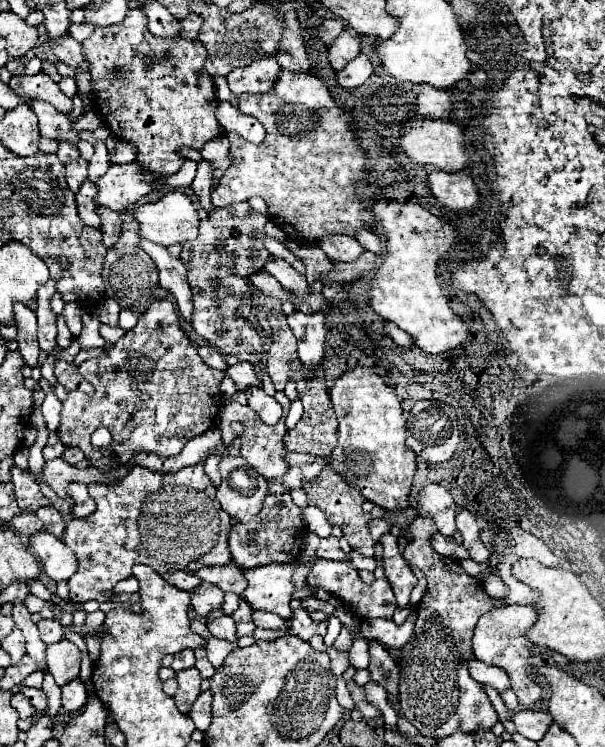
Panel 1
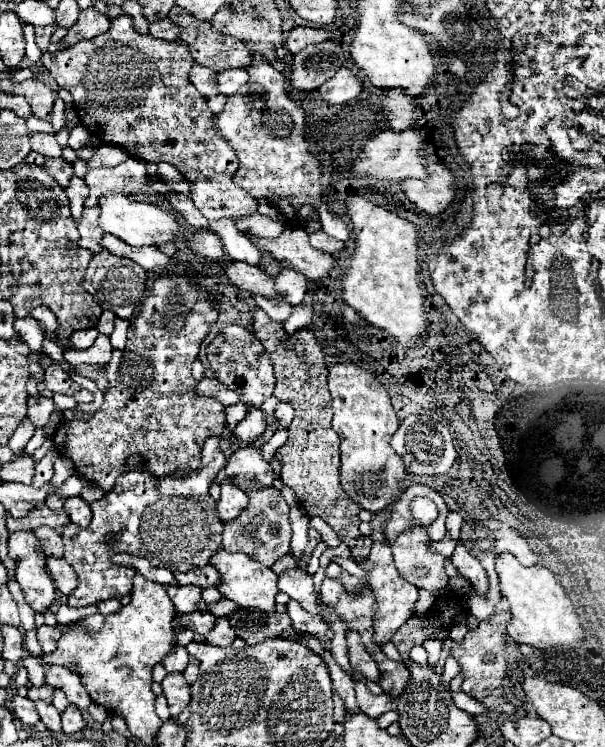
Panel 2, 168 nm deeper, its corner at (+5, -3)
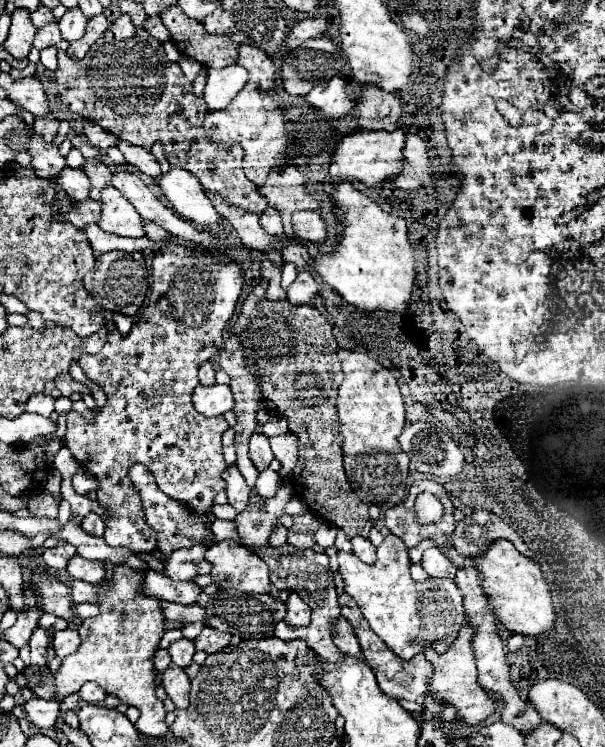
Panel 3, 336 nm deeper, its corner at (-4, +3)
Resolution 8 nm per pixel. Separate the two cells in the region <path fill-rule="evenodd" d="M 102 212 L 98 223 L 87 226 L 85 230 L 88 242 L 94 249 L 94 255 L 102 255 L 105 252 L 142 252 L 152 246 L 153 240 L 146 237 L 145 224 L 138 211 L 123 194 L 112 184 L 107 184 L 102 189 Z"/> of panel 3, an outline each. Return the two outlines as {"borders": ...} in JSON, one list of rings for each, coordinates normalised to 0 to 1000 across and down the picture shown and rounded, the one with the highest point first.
{"borders":[[[[185,246],[169,253],[169,284],[160,299],[169,308],[197,316],[236,319],[240,300],[228,282]]],[[[160,299],[144,303],[140,308],[145,324],[155,333],[155,341],[169,341],[174,337],[200,336],[200,337],[235,337],[241,332],[251,329],[253,321],[238,316],[236,319],[215,319],[183,313],[169,308]]]]}

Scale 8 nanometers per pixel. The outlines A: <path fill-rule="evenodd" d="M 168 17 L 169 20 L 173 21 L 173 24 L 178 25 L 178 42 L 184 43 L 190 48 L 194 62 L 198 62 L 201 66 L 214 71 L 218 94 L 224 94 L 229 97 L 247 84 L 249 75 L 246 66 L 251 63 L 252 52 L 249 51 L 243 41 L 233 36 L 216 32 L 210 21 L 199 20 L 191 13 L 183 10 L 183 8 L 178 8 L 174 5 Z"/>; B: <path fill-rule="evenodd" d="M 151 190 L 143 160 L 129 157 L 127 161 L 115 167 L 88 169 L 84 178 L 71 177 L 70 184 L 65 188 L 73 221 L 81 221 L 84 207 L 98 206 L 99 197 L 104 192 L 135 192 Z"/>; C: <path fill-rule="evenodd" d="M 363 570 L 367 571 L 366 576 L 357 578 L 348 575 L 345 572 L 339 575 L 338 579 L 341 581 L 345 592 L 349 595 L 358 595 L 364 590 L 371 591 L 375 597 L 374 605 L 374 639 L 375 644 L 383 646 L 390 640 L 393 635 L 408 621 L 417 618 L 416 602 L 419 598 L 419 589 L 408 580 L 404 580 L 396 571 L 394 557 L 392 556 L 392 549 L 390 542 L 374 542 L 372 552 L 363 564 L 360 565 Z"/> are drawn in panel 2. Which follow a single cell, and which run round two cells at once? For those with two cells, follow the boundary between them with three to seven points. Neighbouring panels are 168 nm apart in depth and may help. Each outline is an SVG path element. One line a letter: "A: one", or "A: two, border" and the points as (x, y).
A: two, border (245, 68), (227, 68), (214, 72)
B: two, border (83, 178), (88, 188), (88, 195), (83, 202), (84, 206)
C: one

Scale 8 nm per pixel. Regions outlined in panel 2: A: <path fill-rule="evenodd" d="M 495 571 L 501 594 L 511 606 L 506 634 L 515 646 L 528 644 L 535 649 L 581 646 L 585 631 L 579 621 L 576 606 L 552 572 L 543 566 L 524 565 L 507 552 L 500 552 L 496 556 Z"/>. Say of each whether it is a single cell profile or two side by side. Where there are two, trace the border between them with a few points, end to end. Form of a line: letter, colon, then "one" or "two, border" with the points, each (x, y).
A: one

